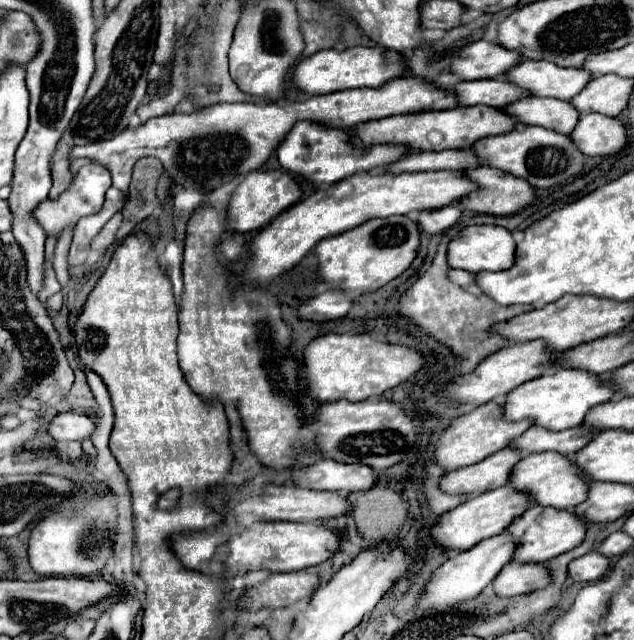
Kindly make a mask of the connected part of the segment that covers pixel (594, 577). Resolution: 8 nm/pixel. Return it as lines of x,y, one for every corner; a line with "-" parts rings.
590,551
578,559
574,559
568,565
568,575
578,583
598,581
602,579
610,569
610,559
598,551

